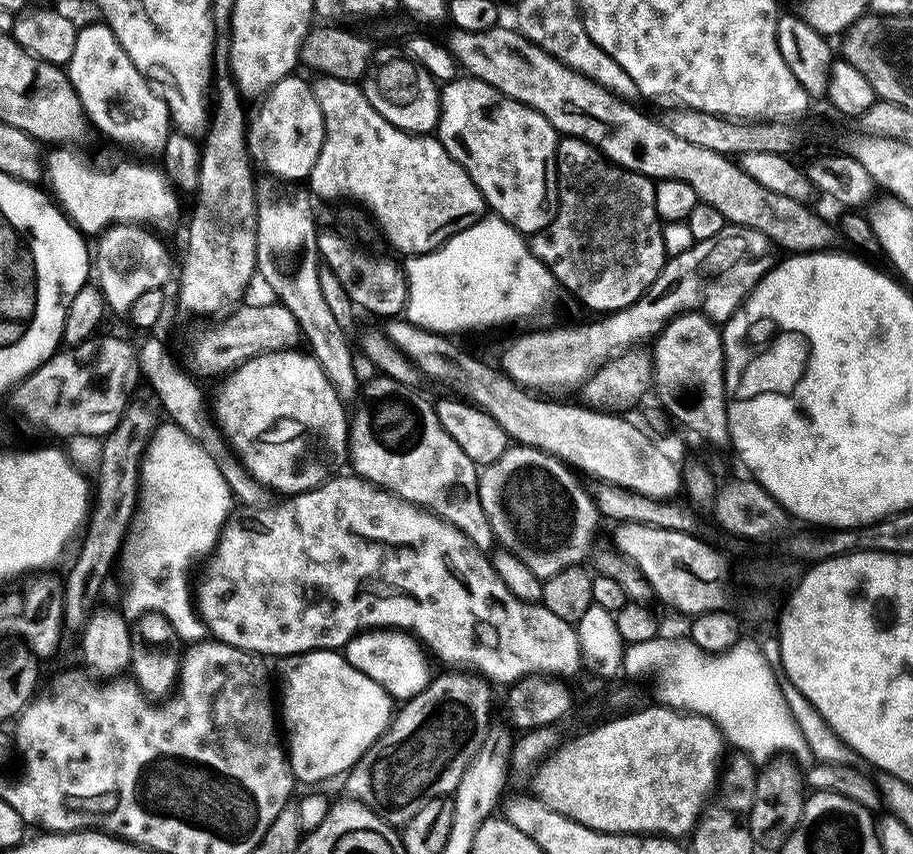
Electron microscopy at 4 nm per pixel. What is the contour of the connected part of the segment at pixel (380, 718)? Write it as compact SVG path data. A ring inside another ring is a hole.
M317 650L315 652L301 652L299 656L285 656L284 664L284 704L282 700L282 728L286 733L286 751L288 753L288 764L292 768L292 775L297 781L308 786L316 786L319 780L328 780L331 776L336 776L339 772L344 772L347 768L352 768L360 760L363 752L367 753L372 745L379 740L381 734L388 729L388 725L394 715L394 700L389 696L387 690L378 682L367 677L366 674L359 672L354 666L336 650Z

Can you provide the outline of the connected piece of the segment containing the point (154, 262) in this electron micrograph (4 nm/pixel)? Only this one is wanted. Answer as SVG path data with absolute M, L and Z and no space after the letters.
M119 222L99 233L96 248L94 244L96 280L111 311L126 314L139 295L163 287L170 276L170 262L159 238L151 236L144 228L147 227L136 222Z

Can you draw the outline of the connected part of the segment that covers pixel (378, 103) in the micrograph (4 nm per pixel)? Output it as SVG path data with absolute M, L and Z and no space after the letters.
M407 54L384 56L375 61L362 77L364 97L394 126L404 132L428 134L440 122L440 88L438 82L418 61Z

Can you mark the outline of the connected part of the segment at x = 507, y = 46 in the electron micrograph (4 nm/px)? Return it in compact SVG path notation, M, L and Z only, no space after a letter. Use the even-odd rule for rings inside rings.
M497 26L485 32L452 30L449 34L446 47L452 53L457 65L463 71L464 68L468 71L465 73L471 79L486 82L494 86L494 90L538 110L538 114L545 116L557 133L565 137L577 136L579 140L584 140L587 144L601 150L621 168L638 172L656 182L668 179L681 180L682 183L689 184L693 194L696 195L695 199L699 203L714 206L714 210L719 210L729 225L760 231L768 236L774 245L781 249L782 247L789 248L789 253L827 252L835 245L832 243L835 242L836 236L838 240L837 229L829 221L823 220L807 203L795 201L794 198L788 198L762 186L761 182L756 182L750 174L743 171L735 159L729 158L725 153L706 150L706 146L694 146L694 142L686 142L686 138L678 138L678 134L670 134L668 127L659 119L651 120L646 113L639 112L632 102L615 96L598 82L586 78L582 73L563 64L561 60L551 56L546 50L542 50L542 46L526 39L515 27L504 27Z

